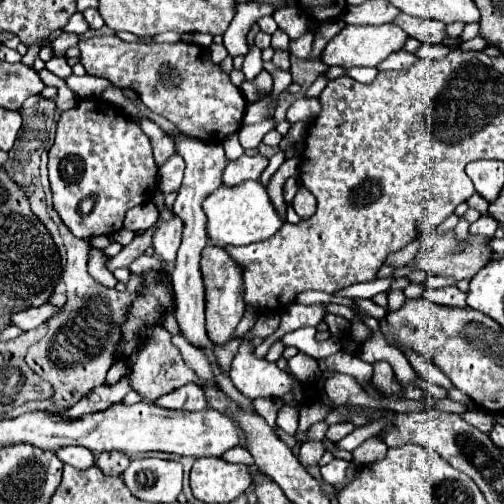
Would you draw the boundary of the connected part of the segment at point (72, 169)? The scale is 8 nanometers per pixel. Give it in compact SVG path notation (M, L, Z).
M79 100L75 108L61 114L55 142L49 150L49 182L53 192L53 208L75 238L89 240L93 236L109 236L119 232L127 210L153 198L153 192L157 190L157 170L151 140L145 136L141 126L125 114L115 112L103 100Z

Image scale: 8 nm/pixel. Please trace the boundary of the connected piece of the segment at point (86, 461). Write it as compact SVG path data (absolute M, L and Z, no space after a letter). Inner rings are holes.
M65 446L61 450L55 452L59 456L59 460L63 464L71 464L79 470L85 470L89 466L93 466L93 454L89 450L85 450L83 446Z

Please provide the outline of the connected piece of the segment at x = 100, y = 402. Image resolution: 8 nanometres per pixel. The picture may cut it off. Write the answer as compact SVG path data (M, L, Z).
M125 376L123 380L119 380L115 386L97 386L93 388L93 392L89 392L87 396L83 396L77 404L73 404L69 410L61 412L61 418L81 418L85 414L93 414L93 412L101 412L105 408L109 408L115 402L121 402L121 398L131 392L129 386L129 376Z

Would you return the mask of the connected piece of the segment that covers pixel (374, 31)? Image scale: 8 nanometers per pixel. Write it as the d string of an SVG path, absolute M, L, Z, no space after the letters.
M381 24L381 26L345 26L323 50L321 62L327 66L377 66L381 60L385 60L389 54L403 48L407 36L399 26L393 24Z

